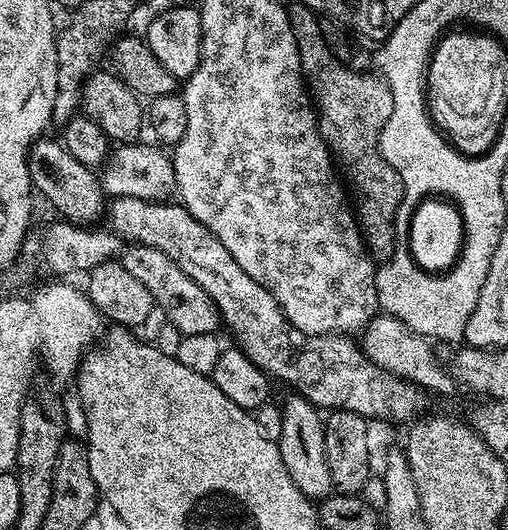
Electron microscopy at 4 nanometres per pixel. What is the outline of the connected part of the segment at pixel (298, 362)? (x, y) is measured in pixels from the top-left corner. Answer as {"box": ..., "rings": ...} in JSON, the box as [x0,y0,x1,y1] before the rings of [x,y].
{"box":[107,197,422,423],"rings":[[[115,197],[108,202],[107,219],[108,217],[108,228],[117,233],[125,243],[155,247],[172,259],[184,273],[191,275],[191,279],[195,279],[195,283],[199,283],[199,287],[203,287],[203,291],[207,291],[207,295],[217,304],[217,312],[220,313],[222,322],[227,329],[229,325],[230,331],[237,336],[236,344],[241,352],[249,356],[251,363],[258,365],[270,378],[278,377],[281,381],[290,381],[297,388],[294,390],[318,409],[322,411],[346,409],[366,419],[386,417],[389,421],[405,421],[404,423],[412,422],[422,412],[420,411],[422,390],[412,382],[405,381],[404,378],[397,377],[396,374],[371,363],[352,336],[344,333],[314,335],[299,331],[299,327],[292,325],[285,312],[281,310],[275,295],[271,295],[267,287],[255,283],[255,279],[251,279],[251,275],[247,275],[247,271],[243,271],[243,267],[239,267],[239,263],[231,259],[231,251],[227,251],[227,247],[223,247],[223,243],[215,239],[212,231],[203,227],[199,219],[195,219],[195,215],[188,213],[184,205],[144,201],[133,197]]]}

